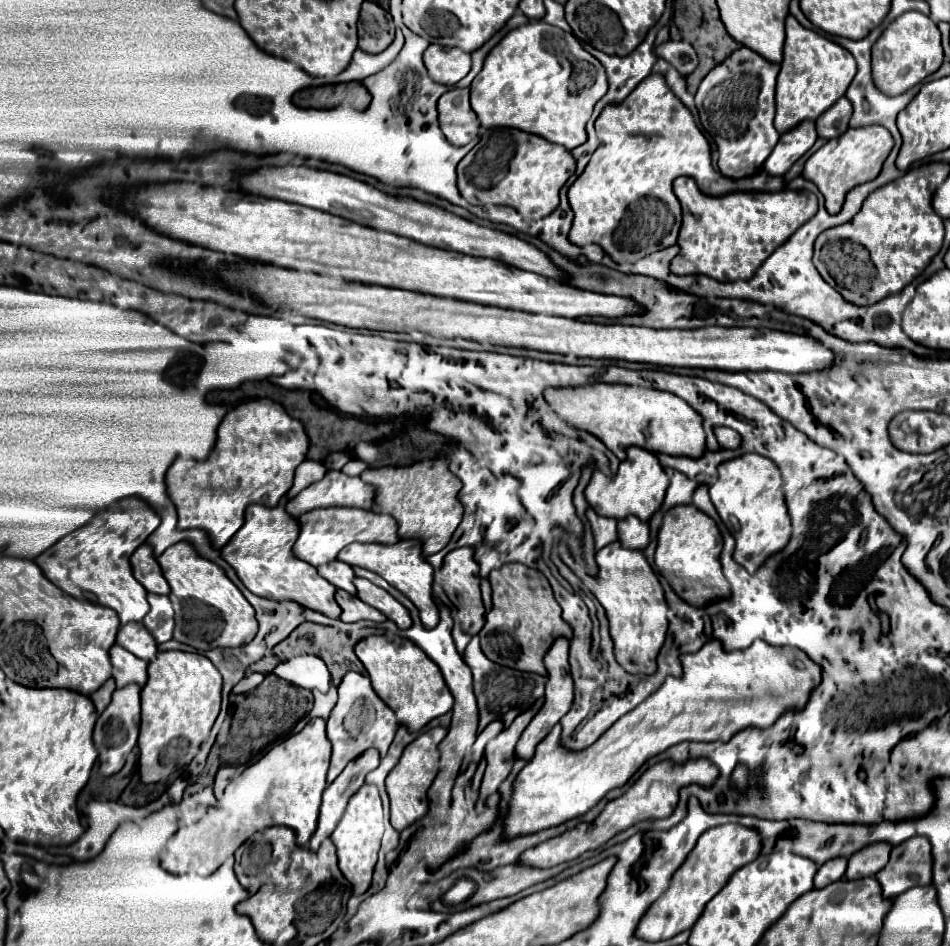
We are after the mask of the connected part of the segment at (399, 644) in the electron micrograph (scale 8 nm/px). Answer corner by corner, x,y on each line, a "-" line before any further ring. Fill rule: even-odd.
395,634
367,636
357,642
355,654
367,668
373,690
397,714
399,724
407,726
411,732
419,732
427,722
453,708
453,696
439,666
411,640

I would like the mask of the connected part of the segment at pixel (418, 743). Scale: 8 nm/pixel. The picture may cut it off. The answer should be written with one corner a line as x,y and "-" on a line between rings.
437,726
427,730
425,734
417,736
403,752
397,768
391,770
389,780
387,780
387,794
389,794
389,802
391,802
391,826
401,832
407,826
411,826
415,820
423,818
427,812
427,790
431,786
431,782
435,780
437,772
439,772
439,748
437,744
447,736
447,728
445,726

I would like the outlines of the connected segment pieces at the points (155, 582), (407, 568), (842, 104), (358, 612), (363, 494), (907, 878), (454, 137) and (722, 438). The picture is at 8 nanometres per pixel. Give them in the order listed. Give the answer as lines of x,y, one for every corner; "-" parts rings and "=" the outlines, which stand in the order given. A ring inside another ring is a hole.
141,544
131,554
131,568
133,568
133,576
147,588
147,592
153,592
153,594
169,594
171,592
149,544
=
417,538
399,540
391,546
385,546
385,544
349,544
347,548
343,548
339,552
337,558
349,566
361,566
361,568
367,568
367,570
379,574
381,578
385,578
393,588
397,588
401,594
405,594
419,608
419,616
421,616
421,622
425,628
435,628
439,624
439,608
435,606
433,596
431,596
433,568
423,558
421,542
=
843,96
841,100
837,100
837,104
833,104
833,108
829,108
829,112
823,112
823,116
817,118
817,134
827,140
841,136
849,128
851,114
853,106
=
337,590
335,592
335,600
341,606
341,616
339,620
343,622
359,622
359,620
371,620
371,622
385,622
387,618
373,606
365,604
363,600
359,600
357,596
351,596
347,592
=
329,470
323,480
307,486
295,498
287,500
285,510
299,518
305,512
317,508
331,508
331,506
345,506
345,508
363,508
369,510
373,502
373,488
359,478
345,476
343,472
=
915,836
899,846
893,846
887,864
887,868
891,870
883,870
883,874
877,872
875,878
879,880
881,886
889,884
885,886
885,890
889,888
889,892
883,892
883,896
893,898
905,892
905,888
931,884
931,864
933,858
931,858
929,840
925,836
-
883,876
891,876
891,878
883,878
=
453,88
439,100
439,124
445,138
455,146
469,144
479,132
479,118
469,104
469,88
=
715,428
715,438
721,448
737,448
739,446
737,432
733,432
729,428

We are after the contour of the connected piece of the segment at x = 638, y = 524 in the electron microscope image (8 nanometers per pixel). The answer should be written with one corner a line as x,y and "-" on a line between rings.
627,516
625,520
617,520
617,530
623,548
643,550
649,544
649,526
637,516

